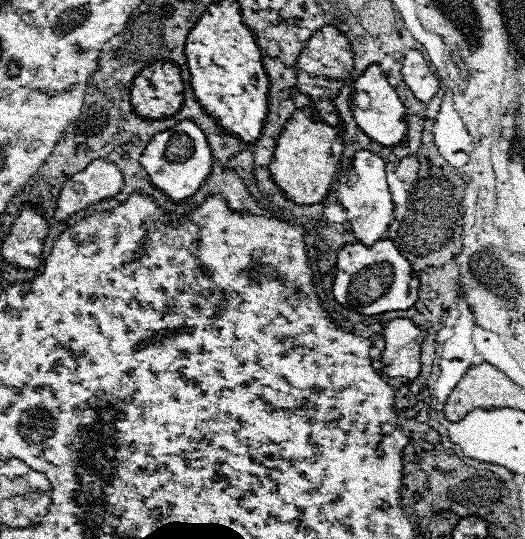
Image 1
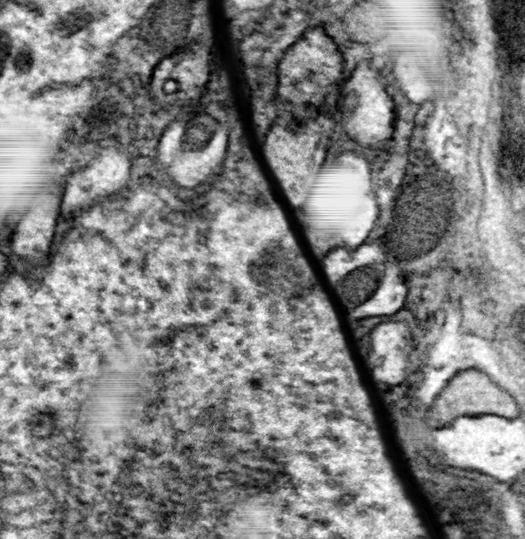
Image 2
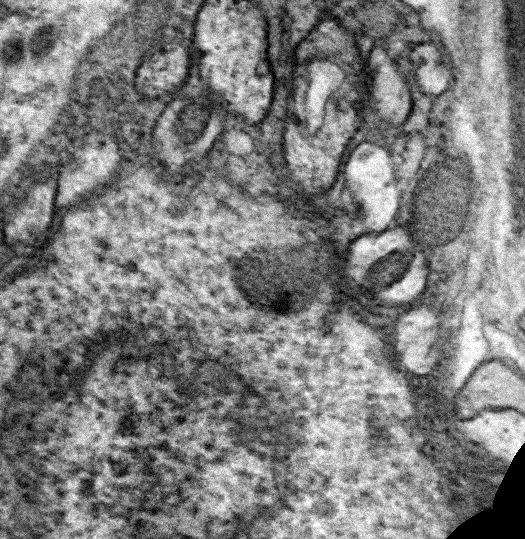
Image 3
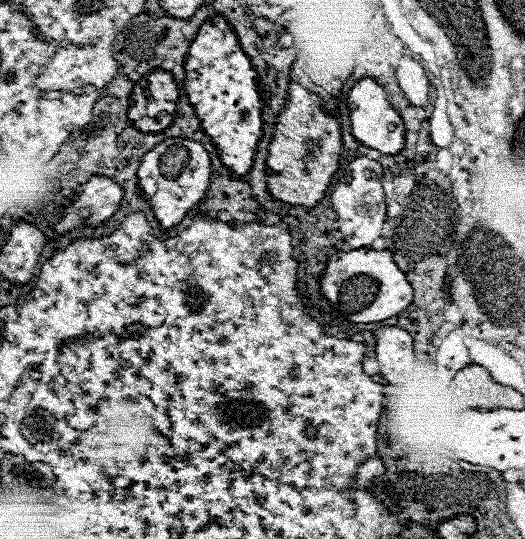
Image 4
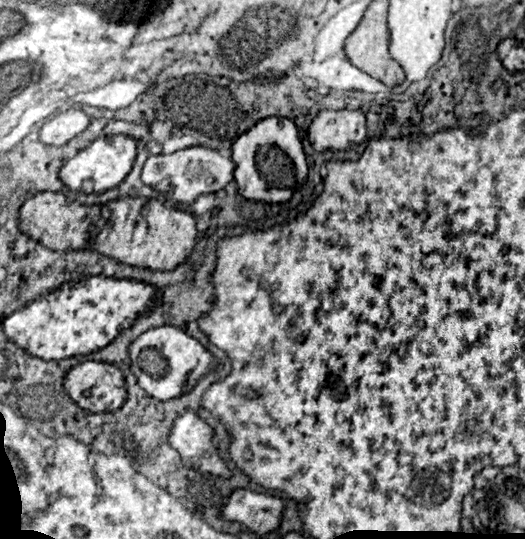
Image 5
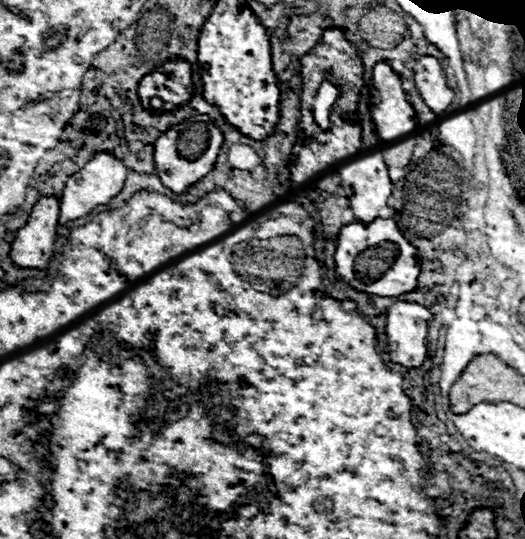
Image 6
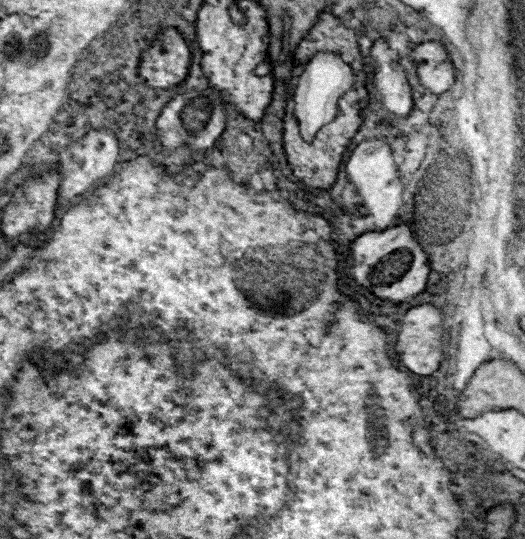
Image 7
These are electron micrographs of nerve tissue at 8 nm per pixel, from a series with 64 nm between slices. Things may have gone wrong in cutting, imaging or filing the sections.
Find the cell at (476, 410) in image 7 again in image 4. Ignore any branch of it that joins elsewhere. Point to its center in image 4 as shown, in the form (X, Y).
(474, 388)

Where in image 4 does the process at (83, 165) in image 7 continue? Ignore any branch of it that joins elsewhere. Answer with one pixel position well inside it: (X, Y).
(97, 201)

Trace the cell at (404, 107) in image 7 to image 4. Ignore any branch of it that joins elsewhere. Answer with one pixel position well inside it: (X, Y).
(377, 124)

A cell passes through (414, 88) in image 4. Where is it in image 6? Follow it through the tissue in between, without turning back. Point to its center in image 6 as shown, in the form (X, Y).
(429, 75)

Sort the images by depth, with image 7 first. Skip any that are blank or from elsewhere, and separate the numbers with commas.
7, 3, 6, 2, 1, 5, 4

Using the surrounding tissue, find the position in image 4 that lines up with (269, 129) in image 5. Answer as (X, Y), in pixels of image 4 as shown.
(402, 284)

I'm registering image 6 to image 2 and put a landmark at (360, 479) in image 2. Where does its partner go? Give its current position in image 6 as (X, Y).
(335, 485)

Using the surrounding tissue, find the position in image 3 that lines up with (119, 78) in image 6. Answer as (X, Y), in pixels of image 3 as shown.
(115, 70)

